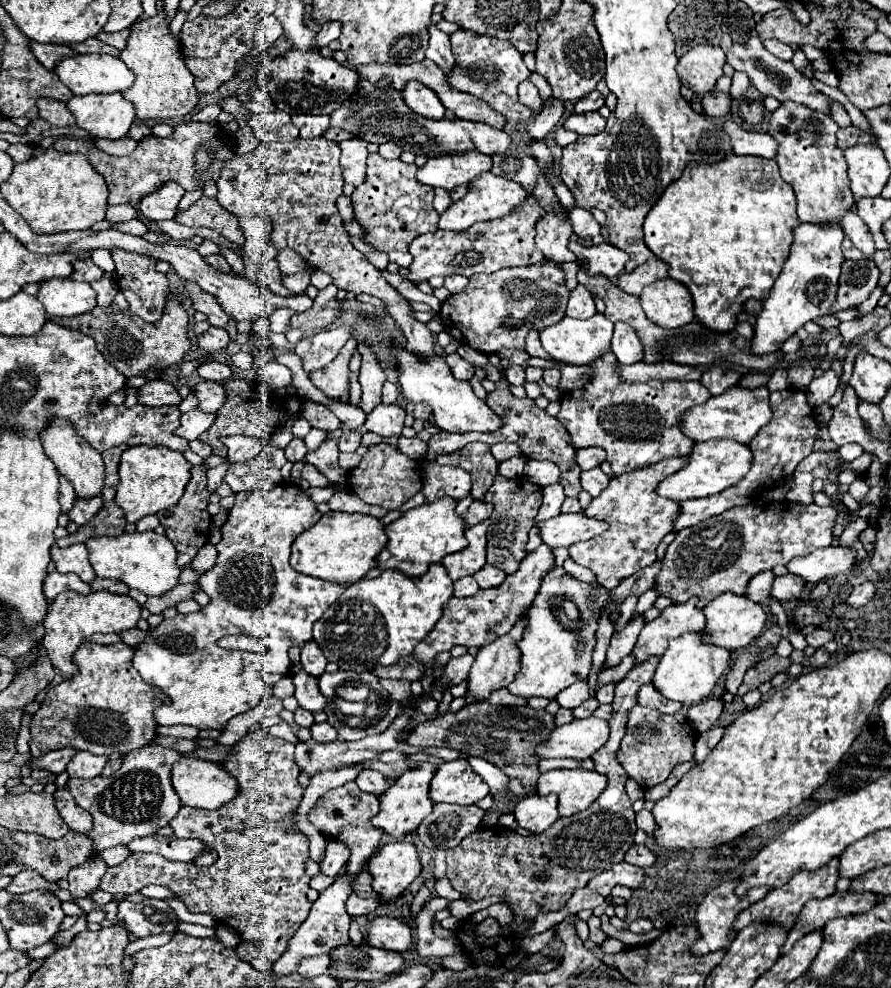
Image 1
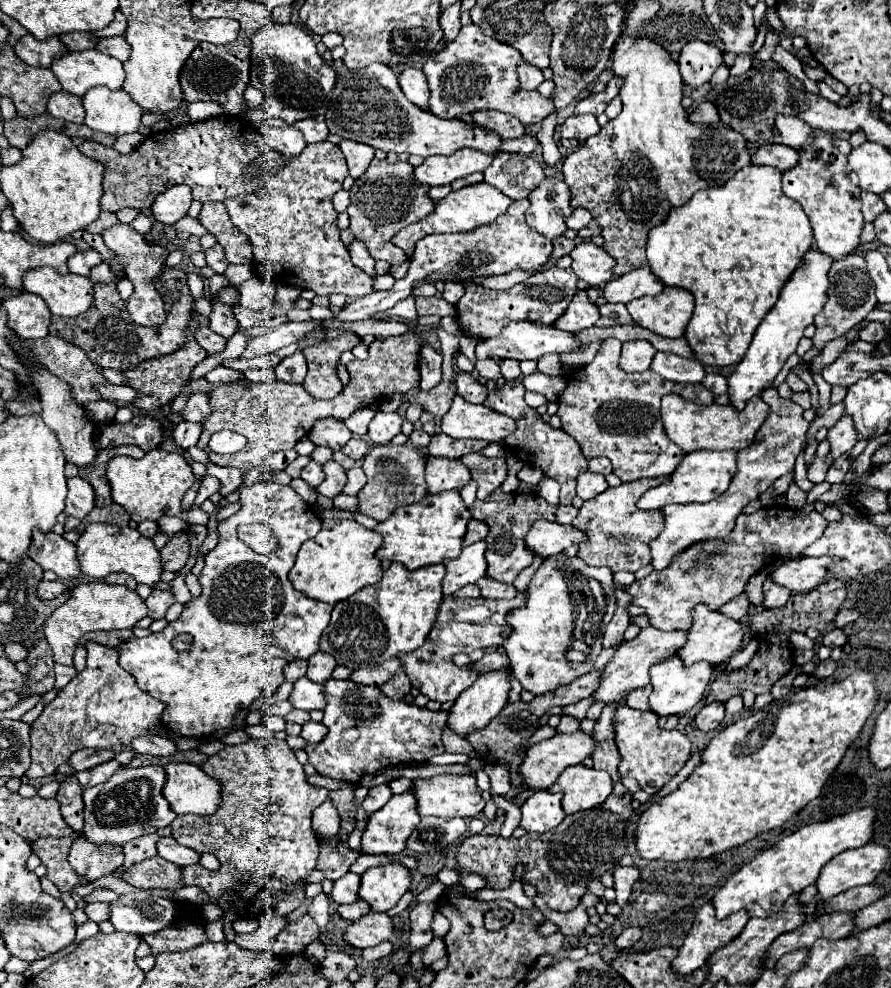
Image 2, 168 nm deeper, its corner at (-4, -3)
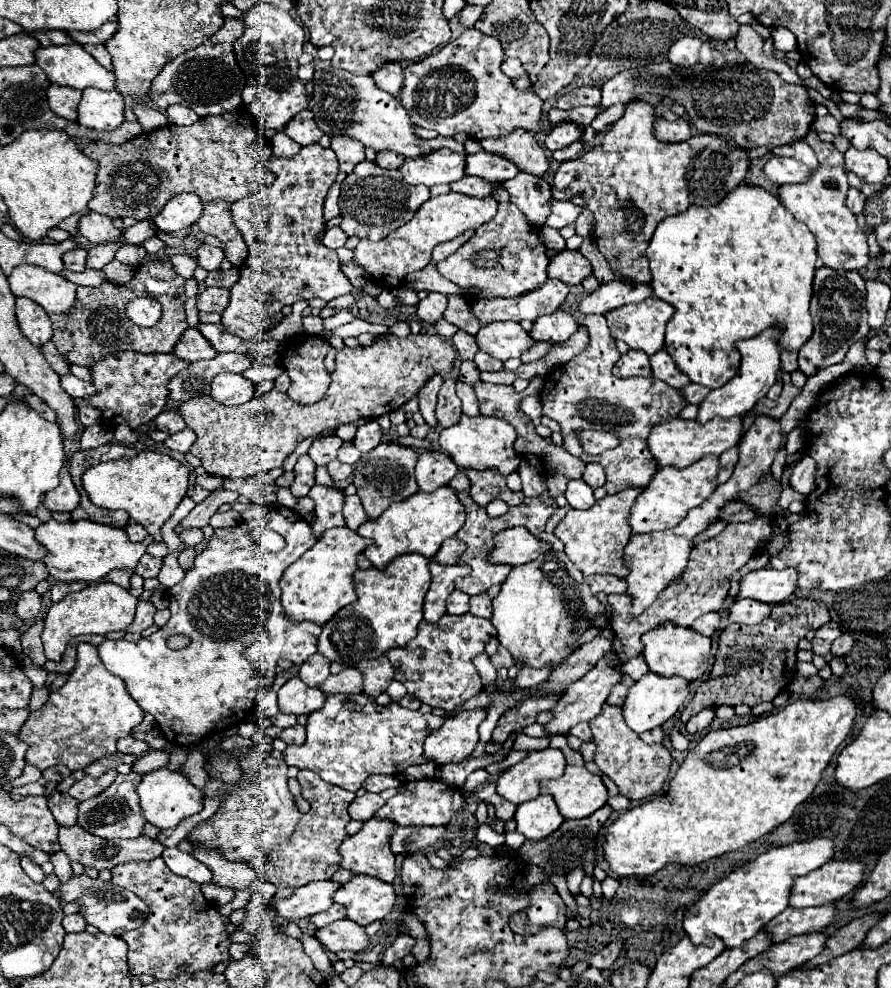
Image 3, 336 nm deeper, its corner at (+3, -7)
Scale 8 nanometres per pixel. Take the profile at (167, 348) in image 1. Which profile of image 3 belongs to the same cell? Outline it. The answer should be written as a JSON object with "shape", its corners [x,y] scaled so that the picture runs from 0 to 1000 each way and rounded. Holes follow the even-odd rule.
{"shape":[[[164,263],[162,267],[153,269],[153,277],[141,287],[126,287],[114,285],[110,291],[94,291],[85,294],[85,306],[79,316],[72,318],[56,318],[61,328],[58,346],[63,354],[79,366],[90,370],[103,370],[105,364],[121,360],[123,356],[132,354],[153,354],[162,358],[175,356],[193,356],[204,336],[211,332],[209,316],[207,316],[207,281],[202,281],[189,263]],[[153,300],[171,300],[182,308],[182,322],[171,332],[153,330],[141,320],[141,308],[146,302]]]}

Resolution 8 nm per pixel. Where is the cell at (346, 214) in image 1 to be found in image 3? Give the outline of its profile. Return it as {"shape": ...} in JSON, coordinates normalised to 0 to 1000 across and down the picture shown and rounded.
{"shape":[[[375,184],[368,192],[368,198],[366,198],[366,204],[364,204],[364,225],[368,225],[370,221],[379,219],[382,217],[382,211],[379,211],[379,198],[382,198],[382,186]]]}

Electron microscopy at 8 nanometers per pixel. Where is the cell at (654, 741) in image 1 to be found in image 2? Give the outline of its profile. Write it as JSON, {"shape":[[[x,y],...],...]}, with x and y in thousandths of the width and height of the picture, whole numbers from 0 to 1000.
{"shape":[[[695,715],[690,725],[690,753],[697,763],[695,781],[697,785],[710,785],[719,800],[726,804],[735,804],[742,796],[758,785],[776,763],[776,749],[771,743],[762,739],[744,739],[737,733],[735,721],[719,721],[706,715]]]}

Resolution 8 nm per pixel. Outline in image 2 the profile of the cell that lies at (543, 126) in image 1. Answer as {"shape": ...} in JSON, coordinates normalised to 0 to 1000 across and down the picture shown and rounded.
{"shape":[[[587,136],[582,140],[576,140],[576,142],[565,142],[565,150],[567,154],[582,154],[585,158],[594,158],[600,154],[600,150],[605,148],[605,142],[600,136]]]}

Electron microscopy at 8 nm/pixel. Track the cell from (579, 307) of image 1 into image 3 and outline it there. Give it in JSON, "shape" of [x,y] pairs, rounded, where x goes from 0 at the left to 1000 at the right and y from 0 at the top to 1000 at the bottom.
{"shape":[[[635,314],[620,316],[615,320],[606,320],[606,324],[599,326],[595,340],[602,346],[615,346],[615,348],[629,348],[637,344],[649,334],[649,328],[642,318]]]}

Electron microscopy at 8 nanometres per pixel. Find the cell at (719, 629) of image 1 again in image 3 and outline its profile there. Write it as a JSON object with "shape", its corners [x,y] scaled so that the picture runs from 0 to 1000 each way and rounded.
{"shape":[[[734,636],[721,644],[721,664],[727,672],[727,678],[738,684],[763,684],[772,690],[783,688],[795,678],[795,660],[799,656],[797,646],[774,638],[774,636]]]}

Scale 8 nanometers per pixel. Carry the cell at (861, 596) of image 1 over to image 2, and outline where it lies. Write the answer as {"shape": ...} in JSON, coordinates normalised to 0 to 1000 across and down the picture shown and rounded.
{"shape":[[[944,615],[942,621],[937,623],[937,634],[939,634],[939,636],[946,636],[946,634],[951,634],[953,630],[960,630],[964,623],[966,623],[966,619],[960,619],[957,615]]]}

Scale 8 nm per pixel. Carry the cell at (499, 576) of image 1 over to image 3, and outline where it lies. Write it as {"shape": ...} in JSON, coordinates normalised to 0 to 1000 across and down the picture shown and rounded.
{"shape":[[[545,599],[530,603],[527,605],[527,621],[550,628],[552,626],[552,605]]]}

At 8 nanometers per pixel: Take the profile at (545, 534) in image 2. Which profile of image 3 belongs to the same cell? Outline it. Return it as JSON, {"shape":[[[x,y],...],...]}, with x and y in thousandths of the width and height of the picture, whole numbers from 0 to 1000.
{"shape":[[[568,534],[554,540],[554,555],[548,561],[548,571],[584,573],[588,569],[602,567],[615,555],[617,553],[613,549],[606,549],[590,534]]]}

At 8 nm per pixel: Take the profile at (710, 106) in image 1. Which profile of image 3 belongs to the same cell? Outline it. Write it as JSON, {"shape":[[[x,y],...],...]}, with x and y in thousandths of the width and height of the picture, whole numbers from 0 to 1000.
{"shape":[[[738,119],[734,123],[734,138],[741,144],[768,144],[777,138],[777,132],[774,132],[774,126],[765,119],[761,119],[756,123]]]}

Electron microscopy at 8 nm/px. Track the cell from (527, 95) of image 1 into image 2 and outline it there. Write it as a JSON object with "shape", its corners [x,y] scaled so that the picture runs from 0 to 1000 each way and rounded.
{"shape":[[[594,63],[585,65],[585,69],[582,69],[582,79],[585,79],[585,89],[587,89],[587,91],[603,91],[603,87],[612,81],[609,75],[607,75],[607,71],[600,69],[600,67],[594,65]]]}

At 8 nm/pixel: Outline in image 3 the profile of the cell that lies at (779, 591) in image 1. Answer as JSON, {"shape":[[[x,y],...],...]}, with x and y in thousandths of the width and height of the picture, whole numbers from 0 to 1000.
{"shape":[[[826,607],[817,617],[817,628],[824,632],[853,632],[864,623],[862,611],[848,611],[846,607]]]}

